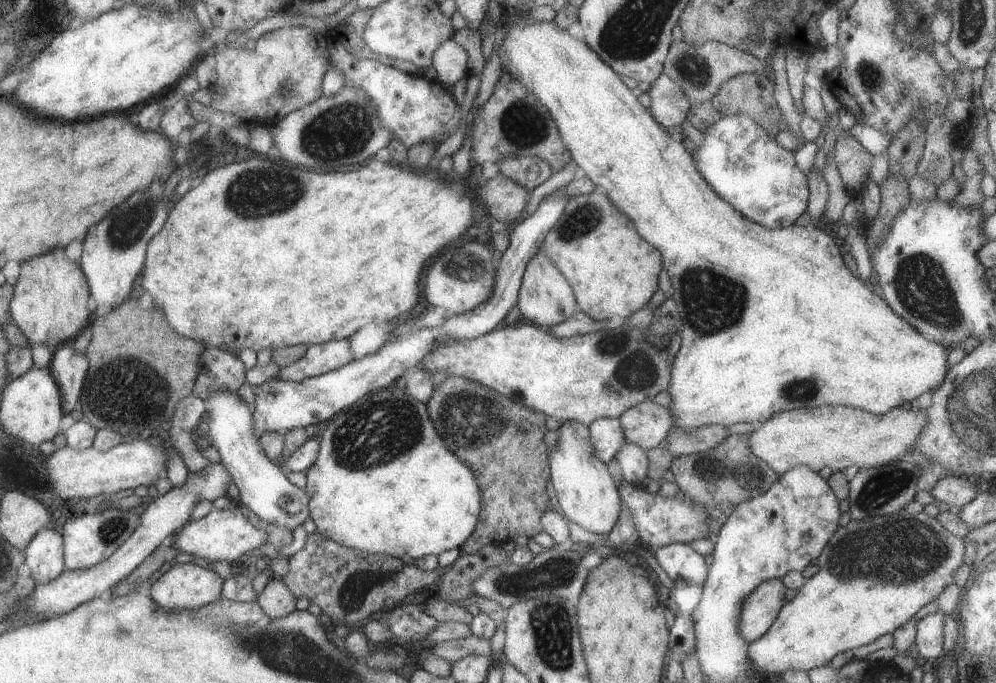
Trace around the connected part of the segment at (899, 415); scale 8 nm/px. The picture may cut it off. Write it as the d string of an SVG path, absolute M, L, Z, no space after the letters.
M823 405L775 413L747 436L750 451L780 476L790 468L801 465L817 473L824 466L828 466L832 471L844 471L851 464L857 465L859 469L891 464L915 446L915 438L924 423L925 414L921 410L903 410L901 406L877 416L850 406Z

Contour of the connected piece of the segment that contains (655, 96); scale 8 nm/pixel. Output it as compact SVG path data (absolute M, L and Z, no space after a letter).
M660 73L647 94L650 98L651 116L657 124L667 128L686 120L686 114L692 104L683 90L665 73Z

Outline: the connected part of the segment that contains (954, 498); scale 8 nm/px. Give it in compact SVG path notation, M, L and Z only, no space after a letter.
M941 474L940 479L933 484L928 493L937 502L961 509L979 494L978 481Z

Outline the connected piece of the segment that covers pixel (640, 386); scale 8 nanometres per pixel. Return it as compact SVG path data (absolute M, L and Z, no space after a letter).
M533 323L521 326L497 326L481 336L467 339L447 339L437 343L415 366L415 369L433 374L442 372L478 382L501 396L520 405L525 404L534 411L547 414L560 421L577 421L588 425L601 417L618 417L624 410L637 403L652 400L657 392L666 390L670 381L672 362L680 347L679 331L655 336L645 329L627 328L623 324L613 330L601 329L586 335L556 337L544 327Z

